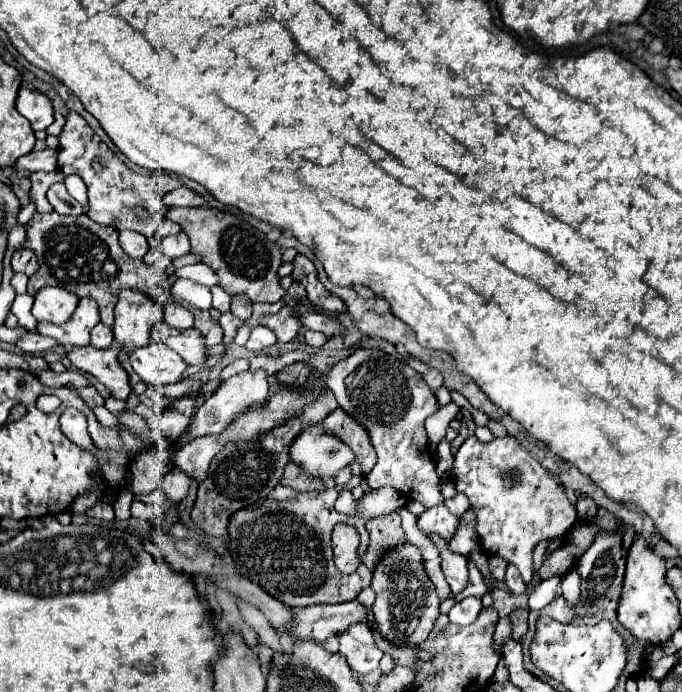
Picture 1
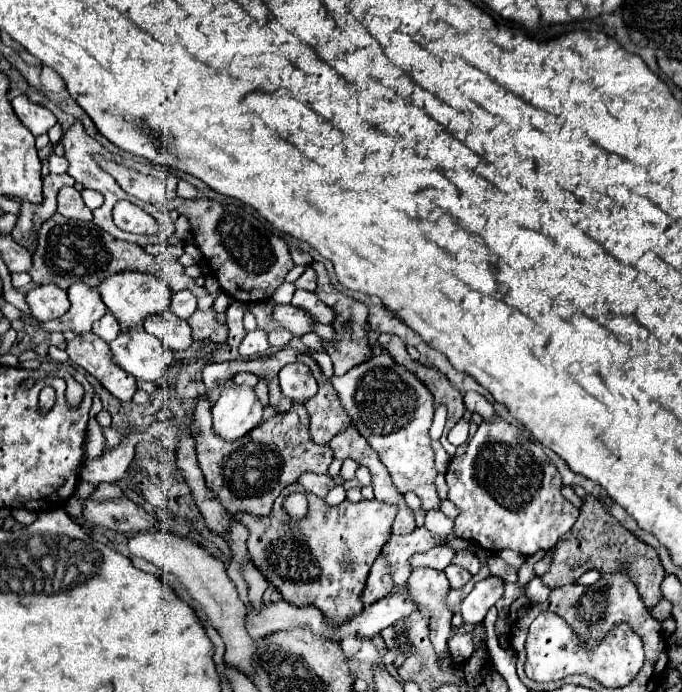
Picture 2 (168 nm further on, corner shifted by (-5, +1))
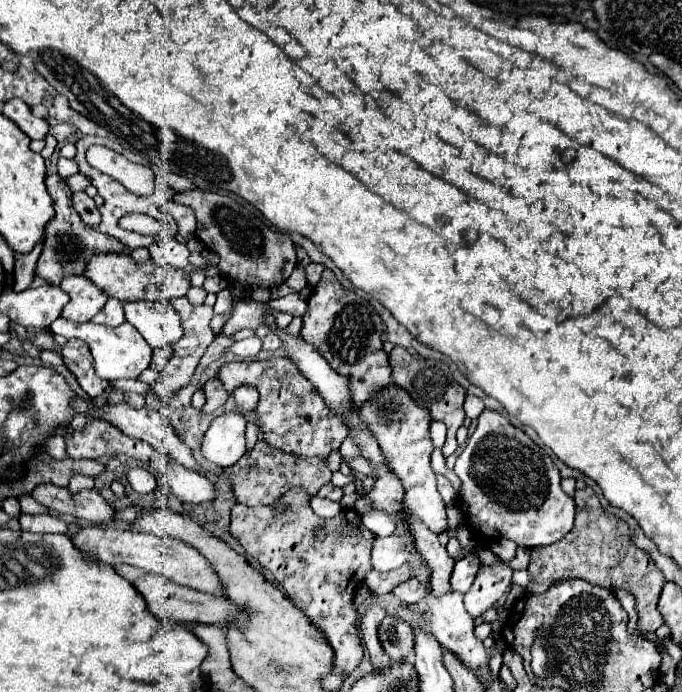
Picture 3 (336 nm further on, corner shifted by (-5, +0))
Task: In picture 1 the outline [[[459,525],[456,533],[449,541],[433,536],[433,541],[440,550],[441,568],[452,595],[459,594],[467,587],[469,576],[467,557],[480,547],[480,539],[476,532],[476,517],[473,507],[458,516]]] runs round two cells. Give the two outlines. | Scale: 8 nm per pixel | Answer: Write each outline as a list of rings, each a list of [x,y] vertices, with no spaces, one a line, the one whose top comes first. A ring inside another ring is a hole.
[[[473,507],[467,509],[464,514],[458,516],[459,525],[456,533],[449,540],[449,548],[453,553],[468,557],[473,550],[480,547],[480,539],[476,532],[476,517]]]
[[[433,536],[433,541],[440,550],[442,558],[441,568],[452,595],[459,594],[467,587],[469,576],[467,558],[461,554],[453,553],[449,548],[449,541],[444,541],[438,536]]]

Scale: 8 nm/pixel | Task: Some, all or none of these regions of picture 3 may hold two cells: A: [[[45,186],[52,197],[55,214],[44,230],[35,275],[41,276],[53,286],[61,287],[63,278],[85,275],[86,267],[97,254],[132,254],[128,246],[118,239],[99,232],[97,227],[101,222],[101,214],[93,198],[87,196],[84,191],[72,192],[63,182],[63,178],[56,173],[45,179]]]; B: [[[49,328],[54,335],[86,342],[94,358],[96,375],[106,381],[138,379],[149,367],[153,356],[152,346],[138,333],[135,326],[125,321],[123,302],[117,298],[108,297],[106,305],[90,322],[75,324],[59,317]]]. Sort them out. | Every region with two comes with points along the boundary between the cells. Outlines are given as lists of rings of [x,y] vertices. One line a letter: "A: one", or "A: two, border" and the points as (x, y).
A: two, border (73, 192), (70, 199), (71, 208), (85, 223), (96, 229)
B: two, border (90, 321), (108, 326), (115, 326), (124, 321)

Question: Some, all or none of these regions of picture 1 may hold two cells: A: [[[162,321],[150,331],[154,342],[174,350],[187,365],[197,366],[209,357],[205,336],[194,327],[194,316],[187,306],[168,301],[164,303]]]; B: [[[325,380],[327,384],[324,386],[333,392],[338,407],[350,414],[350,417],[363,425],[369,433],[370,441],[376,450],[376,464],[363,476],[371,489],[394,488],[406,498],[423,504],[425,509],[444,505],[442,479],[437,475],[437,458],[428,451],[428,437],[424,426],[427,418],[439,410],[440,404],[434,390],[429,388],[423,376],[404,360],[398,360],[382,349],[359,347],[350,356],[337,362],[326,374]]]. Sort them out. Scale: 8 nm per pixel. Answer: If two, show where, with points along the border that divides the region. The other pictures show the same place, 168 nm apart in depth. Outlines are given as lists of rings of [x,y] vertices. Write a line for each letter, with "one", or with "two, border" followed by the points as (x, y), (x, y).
A: two, border (162, 321), (176, 329), (193, 327)
B: one

